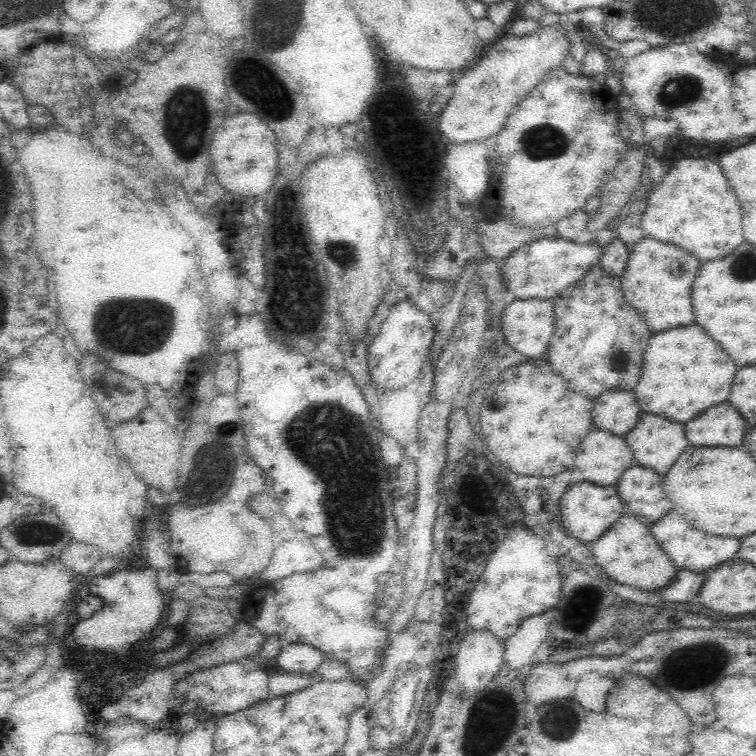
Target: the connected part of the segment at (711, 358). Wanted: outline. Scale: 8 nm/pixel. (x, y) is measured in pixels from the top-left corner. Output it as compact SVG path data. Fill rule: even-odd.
M700 326L674 328L658 332L650 338L644 352L642 376L634 390L642 412L662 414L674 422L686 424L700 412L728 400L732 380L736 376L736 364Z

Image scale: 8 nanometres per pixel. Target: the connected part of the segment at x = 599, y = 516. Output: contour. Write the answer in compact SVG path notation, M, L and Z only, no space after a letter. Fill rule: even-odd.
M578 477L574 478L576 484L572 482L570 490L564 494L562 502L560 502L560 514L562 514L563 526L567 529L567 532L576 537L582 542L590 543L592 540L596 540L601 534L604 534L612 524L622 516L622 506L620 506L620 496L616 492L616 488L596 488L595 483L584 481ZM598 492L612 492L608 498L604 496L598 498Z

